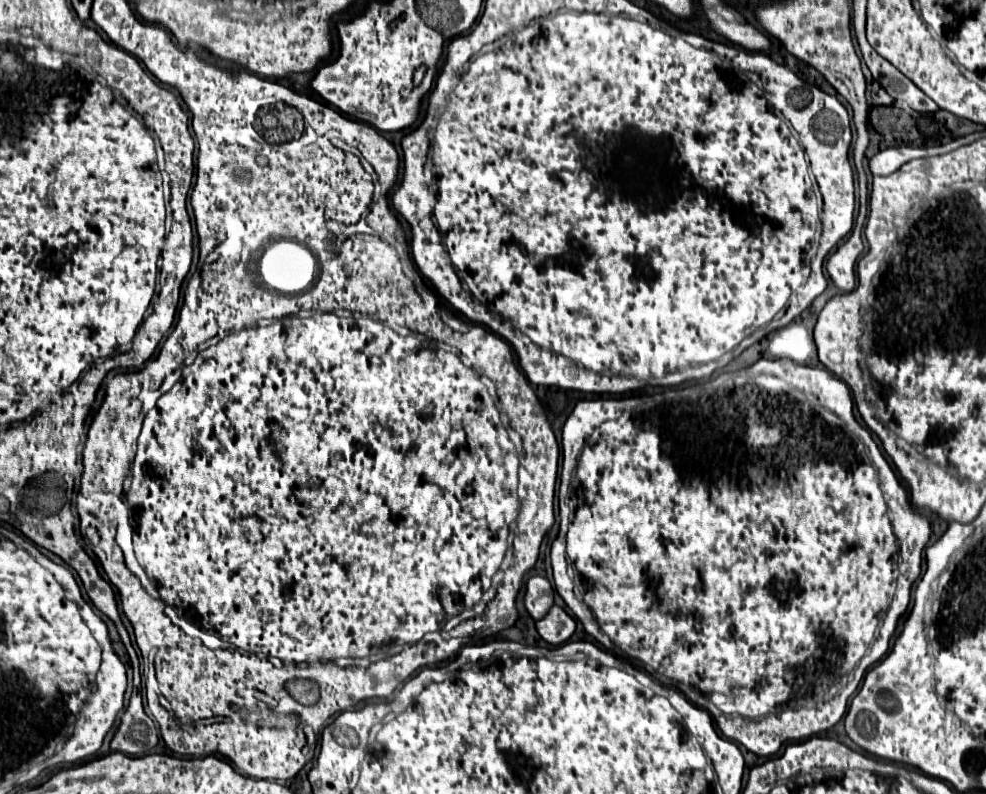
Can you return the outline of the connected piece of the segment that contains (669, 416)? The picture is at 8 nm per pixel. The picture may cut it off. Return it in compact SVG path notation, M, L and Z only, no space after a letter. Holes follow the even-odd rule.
M759 359L755 365L737 373L731 373L730 370L727 364L710 376L713 379L697 381L695 383L697 387L693 385L677 391L667 389L663 393L641 397L633 395L623 399L613 397L585 399L575 405L571 417L567 419L562 430L563 471L559 489L559 537L551 547L550 558L556 593L561 595L561 599L565 599L567 607L583 623L585 631L591 637L595 637L607 651L617 647L629 659L637 659L649 665L657 675L665 675L667 679L675 681L675 689L679 689L693 705L709 711L709 715L715 719L717 727L727 739L743 745L747 751L759 757L771 757L781 749L783 743L809 739L821 731L827 731L845 715L849 697L855 693L855 689L858 689L861 679L873 667L873 663L877 663L887 653L889 639L897 629L897 621L905 613L905 609L908 609L912 588L921 575L923 549L929 541L931 527L929 519L911 507L911 499L907 497L905 487L899 483L891 465L883 459L871 433L855 421L851 393L841 379L837 379L825 369L799 365L789 359ZM763 429L765 429L765 445L753 443L759 441L755 437L761 435ZM783 467L803 469L795 479L797 483L789 483L785 487L785 483L779 481L779 471ZM573 471L579 481L581 499L571 499L568 506ZM661 579L665 579L667 603L671 605L671 601L675 601L673 605L675 609L671 611L663 611L659 593L649 589L651 581L655 581L657 585Z

